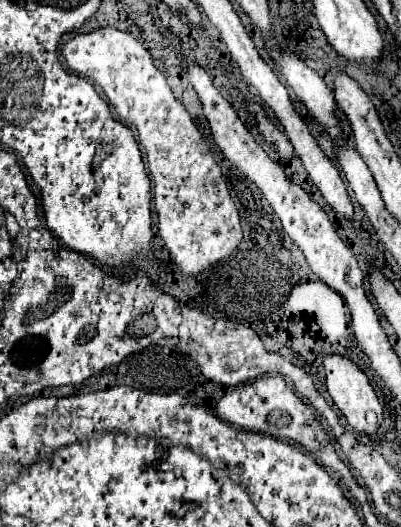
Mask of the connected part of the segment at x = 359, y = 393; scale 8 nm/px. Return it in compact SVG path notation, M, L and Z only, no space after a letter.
M338 354L324 358L324 372L326 372L328 394L332 402L338 406L338 410L344 414L348 424L360 434L370 434L378 430L378 426L382 424L382 406L366 374L348 356L338 356Z

